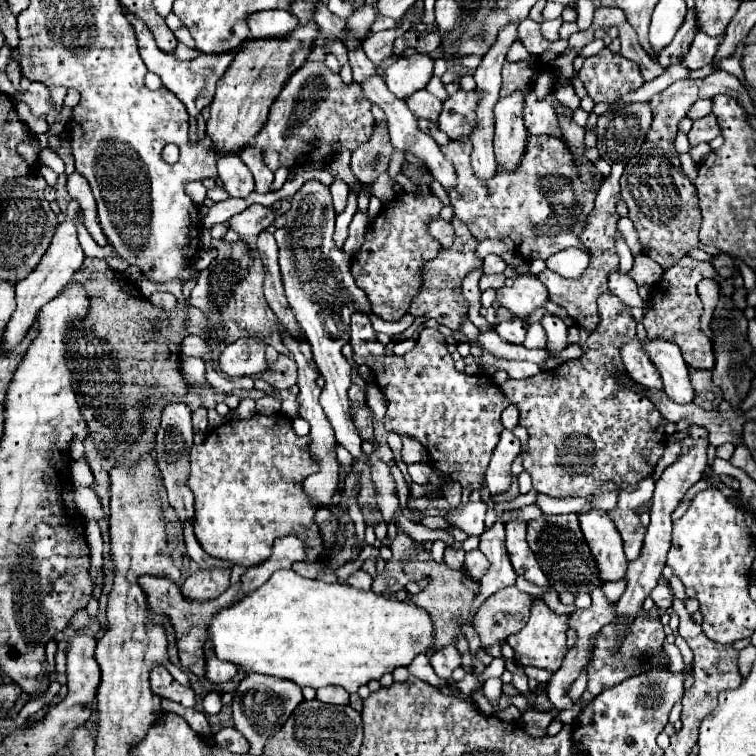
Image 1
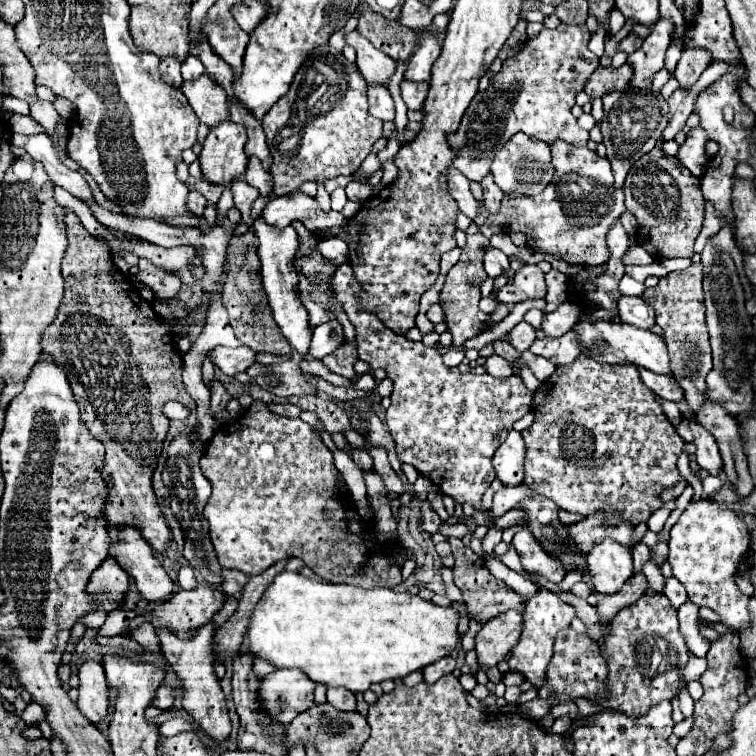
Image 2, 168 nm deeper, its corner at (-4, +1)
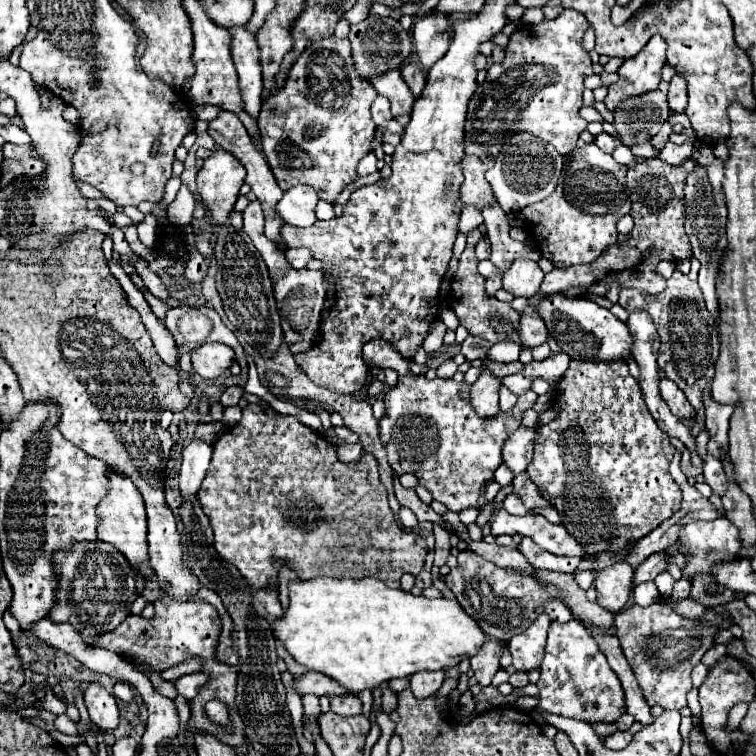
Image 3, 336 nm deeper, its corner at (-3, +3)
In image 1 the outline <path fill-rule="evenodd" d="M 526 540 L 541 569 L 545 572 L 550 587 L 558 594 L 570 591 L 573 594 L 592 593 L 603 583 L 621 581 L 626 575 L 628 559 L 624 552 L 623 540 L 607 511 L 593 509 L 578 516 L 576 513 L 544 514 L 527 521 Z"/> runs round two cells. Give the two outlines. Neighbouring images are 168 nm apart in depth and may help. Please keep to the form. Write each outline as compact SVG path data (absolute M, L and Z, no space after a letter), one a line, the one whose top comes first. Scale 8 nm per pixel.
M593 509L578 516L578 519L581 532L594 556L602 584L624 579L629 561L624 552L621 534L608 512Z
M544 514L526 523L527 544L554 591L558 594L565 591L573 594L581 593L581 591L592 593L602 587L594 556L581 532L578 514Z

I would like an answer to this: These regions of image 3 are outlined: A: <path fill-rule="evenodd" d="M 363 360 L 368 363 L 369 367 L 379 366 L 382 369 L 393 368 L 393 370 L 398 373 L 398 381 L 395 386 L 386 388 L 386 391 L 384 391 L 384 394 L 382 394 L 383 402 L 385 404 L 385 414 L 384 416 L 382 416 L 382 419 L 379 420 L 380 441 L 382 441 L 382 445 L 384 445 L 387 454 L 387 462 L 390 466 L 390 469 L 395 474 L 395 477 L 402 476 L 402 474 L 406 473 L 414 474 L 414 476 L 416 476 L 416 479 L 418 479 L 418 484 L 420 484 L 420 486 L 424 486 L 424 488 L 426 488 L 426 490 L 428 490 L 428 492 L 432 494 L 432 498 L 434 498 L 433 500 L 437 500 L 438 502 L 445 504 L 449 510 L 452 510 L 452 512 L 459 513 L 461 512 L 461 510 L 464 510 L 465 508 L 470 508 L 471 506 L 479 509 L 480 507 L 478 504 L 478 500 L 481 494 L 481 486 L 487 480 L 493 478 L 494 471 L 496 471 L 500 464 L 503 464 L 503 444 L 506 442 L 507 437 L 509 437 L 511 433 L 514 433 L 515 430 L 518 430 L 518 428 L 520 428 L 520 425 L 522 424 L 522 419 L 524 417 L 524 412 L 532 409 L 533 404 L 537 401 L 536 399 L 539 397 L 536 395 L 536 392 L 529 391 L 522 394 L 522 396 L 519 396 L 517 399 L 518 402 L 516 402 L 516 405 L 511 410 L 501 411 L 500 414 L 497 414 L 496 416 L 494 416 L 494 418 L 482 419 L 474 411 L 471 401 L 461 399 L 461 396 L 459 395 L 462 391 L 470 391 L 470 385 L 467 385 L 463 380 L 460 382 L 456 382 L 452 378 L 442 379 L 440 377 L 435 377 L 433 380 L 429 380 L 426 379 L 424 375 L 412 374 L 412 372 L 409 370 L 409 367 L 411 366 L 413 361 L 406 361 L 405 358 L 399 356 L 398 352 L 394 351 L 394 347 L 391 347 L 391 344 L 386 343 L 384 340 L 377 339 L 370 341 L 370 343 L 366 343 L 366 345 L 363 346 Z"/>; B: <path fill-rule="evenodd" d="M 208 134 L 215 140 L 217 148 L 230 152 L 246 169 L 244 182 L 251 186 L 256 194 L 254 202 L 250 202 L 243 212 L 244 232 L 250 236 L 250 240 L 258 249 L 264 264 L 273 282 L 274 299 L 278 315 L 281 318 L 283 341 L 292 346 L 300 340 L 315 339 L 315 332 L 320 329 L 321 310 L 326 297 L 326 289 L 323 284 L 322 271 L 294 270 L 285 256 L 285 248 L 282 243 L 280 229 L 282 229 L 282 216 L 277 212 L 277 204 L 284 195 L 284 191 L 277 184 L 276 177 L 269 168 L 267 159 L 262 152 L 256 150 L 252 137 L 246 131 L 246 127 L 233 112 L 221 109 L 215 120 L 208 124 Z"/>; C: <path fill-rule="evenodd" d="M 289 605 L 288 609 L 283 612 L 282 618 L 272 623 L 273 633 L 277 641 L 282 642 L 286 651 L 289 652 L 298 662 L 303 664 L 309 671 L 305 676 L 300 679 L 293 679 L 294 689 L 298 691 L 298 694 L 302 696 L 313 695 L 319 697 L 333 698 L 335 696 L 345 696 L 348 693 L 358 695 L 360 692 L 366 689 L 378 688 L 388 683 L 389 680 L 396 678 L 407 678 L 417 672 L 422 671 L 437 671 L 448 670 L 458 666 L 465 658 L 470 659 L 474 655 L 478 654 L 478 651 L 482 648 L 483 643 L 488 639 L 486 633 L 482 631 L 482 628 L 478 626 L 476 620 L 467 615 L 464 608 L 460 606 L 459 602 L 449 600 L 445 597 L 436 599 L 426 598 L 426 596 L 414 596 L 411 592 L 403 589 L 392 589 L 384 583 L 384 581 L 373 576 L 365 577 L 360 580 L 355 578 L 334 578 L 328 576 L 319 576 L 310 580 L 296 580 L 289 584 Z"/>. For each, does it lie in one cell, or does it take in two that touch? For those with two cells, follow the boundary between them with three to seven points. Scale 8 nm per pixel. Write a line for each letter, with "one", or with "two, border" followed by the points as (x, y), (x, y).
A: one
B: two, border (257, 200), (264, 218), (264, 233), (282, 246)
C: two, border (309, 671), (316, 670), (330, 675), (349, 692)

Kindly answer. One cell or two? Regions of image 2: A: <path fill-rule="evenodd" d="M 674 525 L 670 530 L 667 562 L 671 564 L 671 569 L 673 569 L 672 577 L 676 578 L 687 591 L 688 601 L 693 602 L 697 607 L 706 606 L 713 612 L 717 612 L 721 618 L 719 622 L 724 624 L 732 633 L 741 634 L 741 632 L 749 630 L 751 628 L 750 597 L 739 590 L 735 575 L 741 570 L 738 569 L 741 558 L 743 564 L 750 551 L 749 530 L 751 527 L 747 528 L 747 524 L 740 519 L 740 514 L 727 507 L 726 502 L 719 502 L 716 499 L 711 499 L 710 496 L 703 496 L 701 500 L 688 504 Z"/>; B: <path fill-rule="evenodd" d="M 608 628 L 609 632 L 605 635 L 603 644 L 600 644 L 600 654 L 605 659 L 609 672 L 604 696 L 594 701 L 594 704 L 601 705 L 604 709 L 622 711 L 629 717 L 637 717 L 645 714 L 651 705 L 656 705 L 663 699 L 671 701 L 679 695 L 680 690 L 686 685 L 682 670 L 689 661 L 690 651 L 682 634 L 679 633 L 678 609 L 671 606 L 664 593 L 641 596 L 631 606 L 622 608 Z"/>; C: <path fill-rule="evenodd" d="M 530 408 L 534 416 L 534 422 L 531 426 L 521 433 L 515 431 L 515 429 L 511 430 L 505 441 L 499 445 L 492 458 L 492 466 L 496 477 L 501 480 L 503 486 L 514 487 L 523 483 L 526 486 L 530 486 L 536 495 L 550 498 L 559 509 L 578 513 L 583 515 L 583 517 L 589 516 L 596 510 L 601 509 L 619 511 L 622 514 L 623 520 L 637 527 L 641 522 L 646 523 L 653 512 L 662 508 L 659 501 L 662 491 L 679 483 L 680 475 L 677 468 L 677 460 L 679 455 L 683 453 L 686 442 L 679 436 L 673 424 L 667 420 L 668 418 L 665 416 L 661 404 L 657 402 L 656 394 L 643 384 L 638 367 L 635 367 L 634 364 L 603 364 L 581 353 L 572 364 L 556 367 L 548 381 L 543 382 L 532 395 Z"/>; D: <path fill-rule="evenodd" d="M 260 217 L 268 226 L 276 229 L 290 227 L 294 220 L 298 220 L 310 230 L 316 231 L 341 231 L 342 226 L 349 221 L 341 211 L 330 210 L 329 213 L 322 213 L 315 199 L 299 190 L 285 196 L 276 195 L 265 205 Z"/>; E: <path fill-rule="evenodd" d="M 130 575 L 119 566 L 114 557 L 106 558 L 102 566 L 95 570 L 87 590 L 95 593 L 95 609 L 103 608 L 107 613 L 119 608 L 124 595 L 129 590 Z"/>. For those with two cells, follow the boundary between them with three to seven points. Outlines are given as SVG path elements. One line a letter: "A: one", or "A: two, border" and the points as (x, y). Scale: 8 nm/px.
A: one
B: one
C: two, border (520, 433), (525, 446), (522, 482)
D: one
E: one

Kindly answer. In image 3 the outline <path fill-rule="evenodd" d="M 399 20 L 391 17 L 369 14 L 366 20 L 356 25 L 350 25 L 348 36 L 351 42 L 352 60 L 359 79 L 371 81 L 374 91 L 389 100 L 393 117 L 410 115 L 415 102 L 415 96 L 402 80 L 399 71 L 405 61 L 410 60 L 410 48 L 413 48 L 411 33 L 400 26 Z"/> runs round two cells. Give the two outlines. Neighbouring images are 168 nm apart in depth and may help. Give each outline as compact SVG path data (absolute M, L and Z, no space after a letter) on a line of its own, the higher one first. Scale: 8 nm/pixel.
M369 14L362 23L350 25L348 40L351 42L352 60L359 79L372 81L377 76L399 69L405 61L410 60L410 48L414 49L411 33L400 25L399 20L376 14Z
M399 69L377 76L371 81L374 91L389 100L393 117L410 115L415 102L415 96L402 80Z

